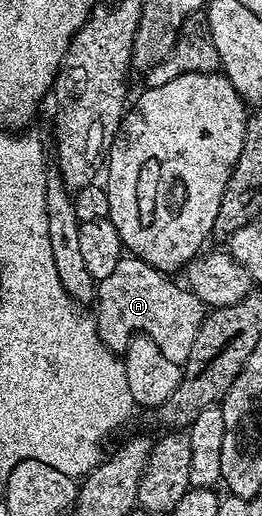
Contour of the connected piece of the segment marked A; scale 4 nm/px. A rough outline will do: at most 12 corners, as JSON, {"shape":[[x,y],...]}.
{"shape":[[134,257],[98,280],[110,351],[136,333],[183,365],[205,304]]}

